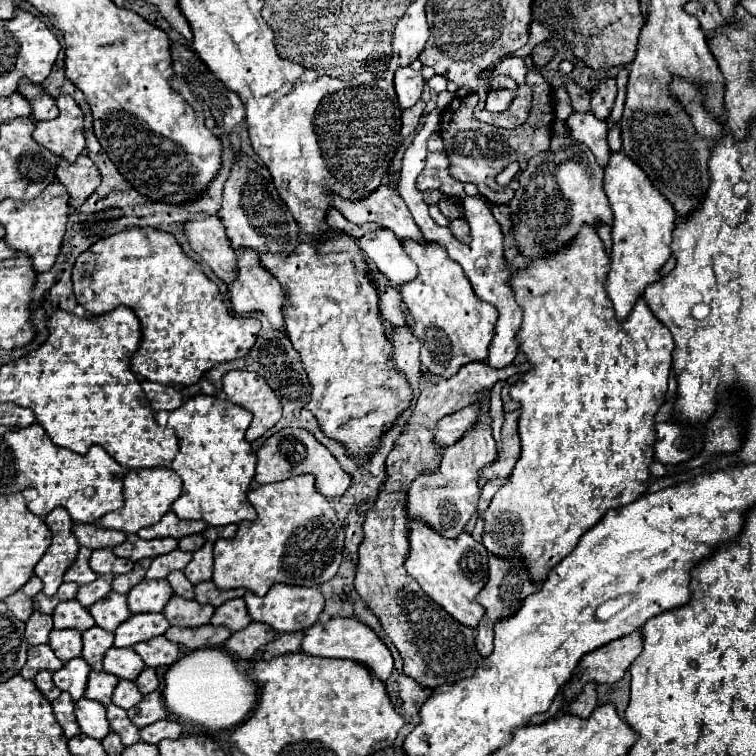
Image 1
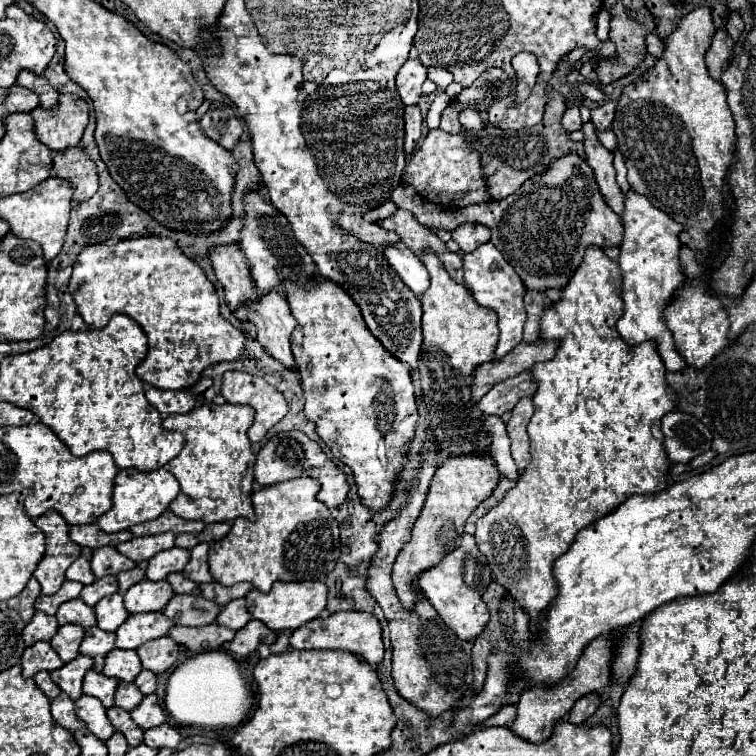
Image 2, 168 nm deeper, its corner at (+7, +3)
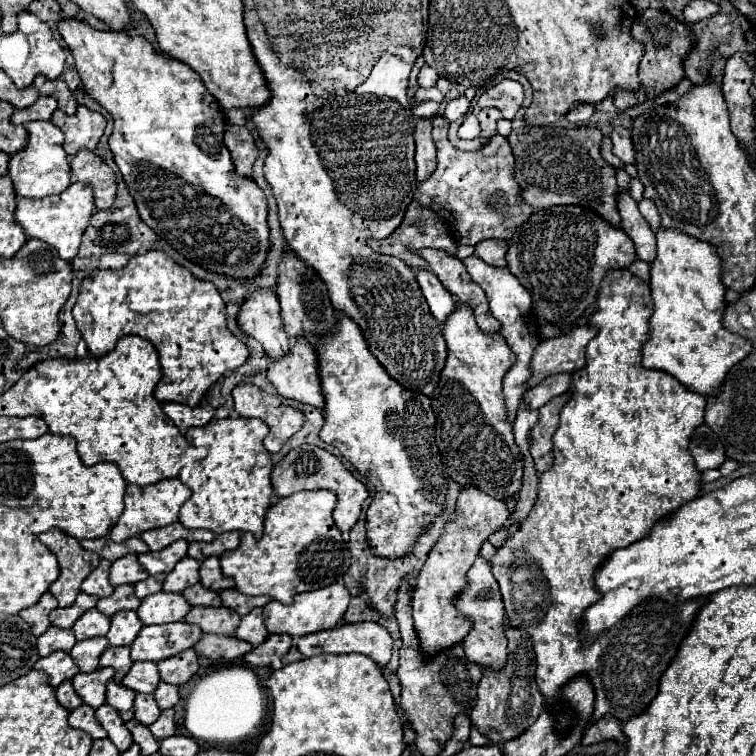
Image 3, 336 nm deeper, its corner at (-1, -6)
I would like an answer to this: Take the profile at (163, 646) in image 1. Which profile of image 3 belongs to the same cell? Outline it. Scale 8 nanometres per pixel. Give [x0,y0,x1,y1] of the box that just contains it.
[156,650,198,686]

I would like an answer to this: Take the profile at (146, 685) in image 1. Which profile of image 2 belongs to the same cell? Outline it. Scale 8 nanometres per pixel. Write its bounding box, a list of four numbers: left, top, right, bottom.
[134,669,156,695]

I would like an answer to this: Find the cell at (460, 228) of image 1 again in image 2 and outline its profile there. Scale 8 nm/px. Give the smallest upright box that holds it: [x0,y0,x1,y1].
[452,223,490,253]

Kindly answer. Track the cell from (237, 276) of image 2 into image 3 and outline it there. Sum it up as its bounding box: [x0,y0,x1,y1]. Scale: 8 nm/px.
[238,290,290,358]

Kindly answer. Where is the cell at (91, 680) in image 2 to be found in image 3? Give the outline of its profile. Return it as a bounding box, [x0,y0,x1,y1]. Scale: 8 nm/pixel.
[106,680,136,722]

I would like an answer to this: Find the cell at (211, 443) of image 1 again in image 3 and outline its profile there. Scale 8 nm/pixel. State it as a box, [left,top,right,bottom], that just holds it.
[178,418,272,538]

